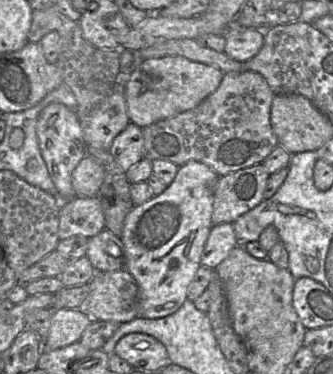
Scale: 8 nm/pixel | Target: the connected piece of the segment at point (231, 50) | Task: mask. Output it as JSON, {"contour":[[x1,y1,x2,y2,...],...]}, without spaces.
{"contour":[[231,27,225,32,224,53,231,59,244,63,255,57,264,44,264,30]]}

